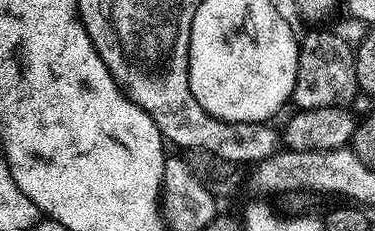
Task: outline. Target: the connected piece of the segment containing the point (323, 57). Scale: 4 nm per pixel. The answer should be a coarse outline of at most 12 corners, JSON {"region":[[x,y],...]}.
{"region":[[330,31],[299,40],[291,102],[349,106],[358,95],[351,43]]}

